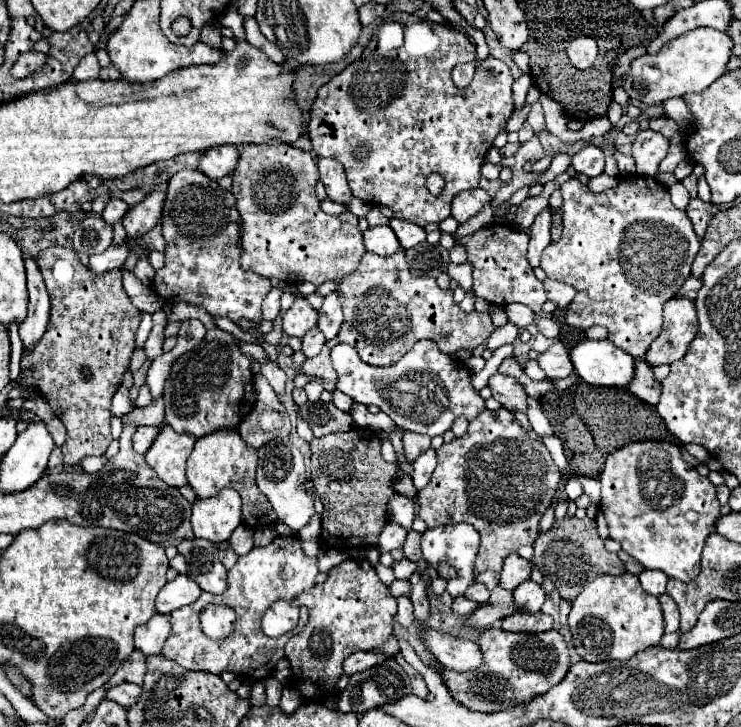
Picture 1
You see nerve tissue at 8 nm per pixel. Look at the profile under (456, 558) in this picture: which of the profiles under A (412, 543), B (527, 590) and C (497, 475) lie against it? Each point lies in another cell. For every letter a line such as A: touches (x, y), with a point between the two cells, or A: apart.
A: touches (420, 546)
B: apart
C: touches (478, 536)

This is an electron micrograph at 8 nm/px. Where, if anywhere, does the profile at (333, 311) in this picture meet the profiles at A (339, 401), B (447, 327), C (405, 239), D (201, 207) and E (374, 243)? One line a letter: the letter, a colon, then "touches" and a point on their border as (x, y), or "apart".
A: apart
B: touches (342, 315)
C: apart
D: apart
E: apart

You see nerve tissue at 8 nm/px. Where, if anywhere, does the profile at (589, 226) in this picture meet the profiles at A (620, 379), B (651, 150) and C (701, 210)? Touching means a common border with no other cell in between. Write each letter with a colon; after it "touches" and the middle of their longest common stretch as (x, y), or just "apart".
A: touches (620, 349)
B: touches (645, 175)
C: touches (691, 225)

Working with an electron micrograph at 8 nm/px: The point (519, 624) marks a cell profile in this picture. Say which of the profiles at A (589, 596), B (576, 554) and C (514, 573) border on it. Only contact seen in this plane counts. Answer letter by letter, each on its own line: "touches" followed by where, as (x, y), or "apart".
A: apart
B: apart
C: apart

